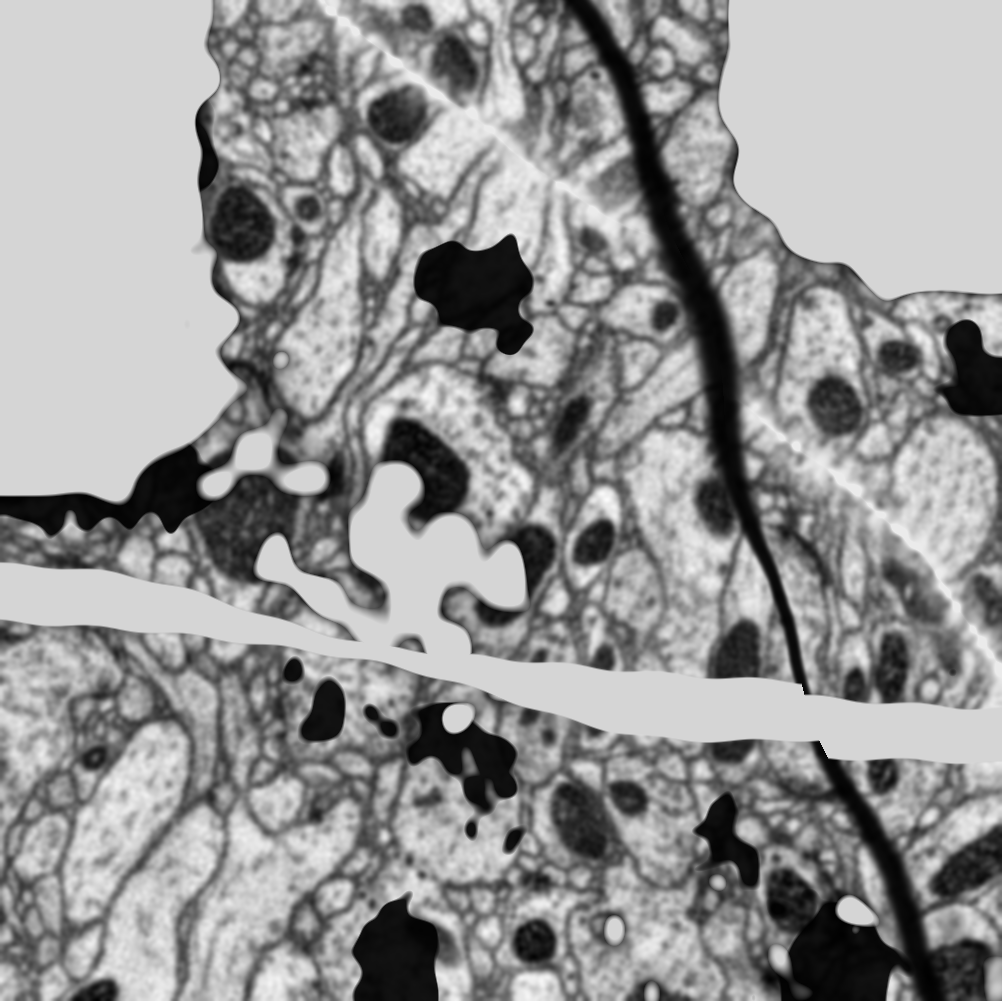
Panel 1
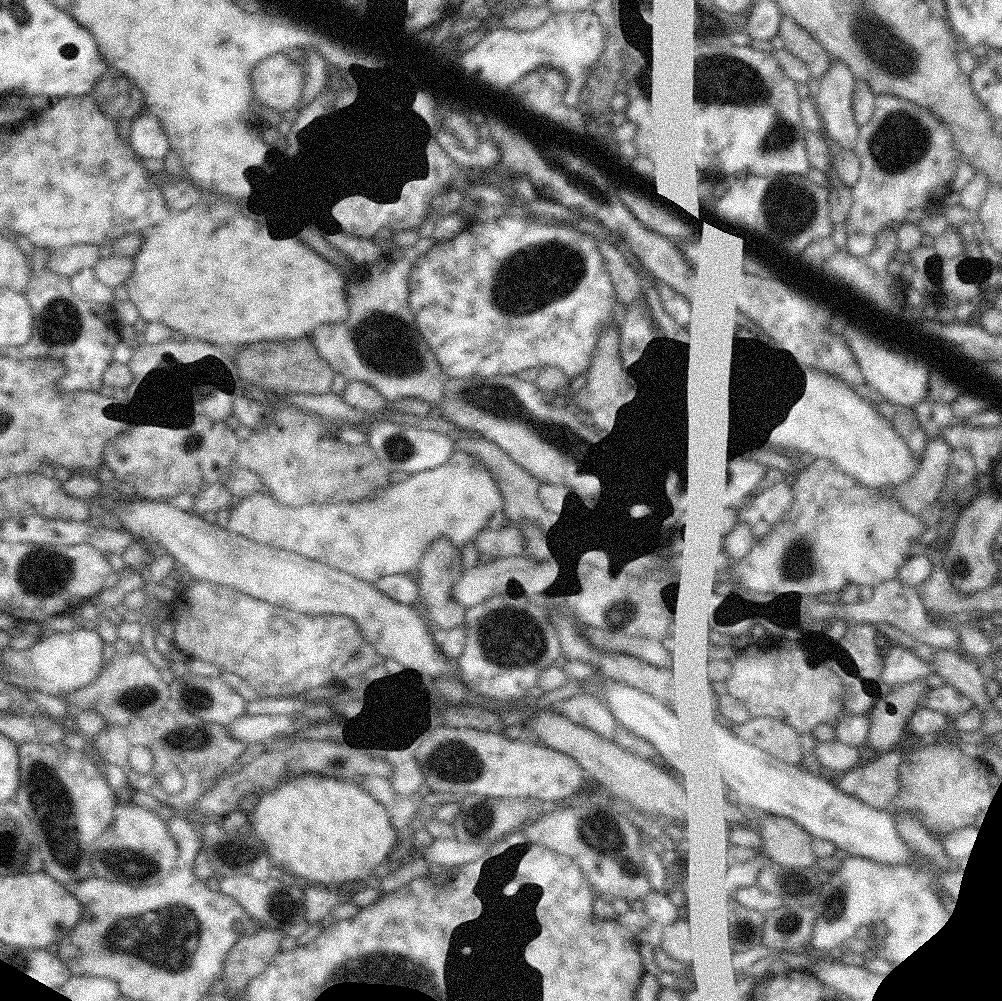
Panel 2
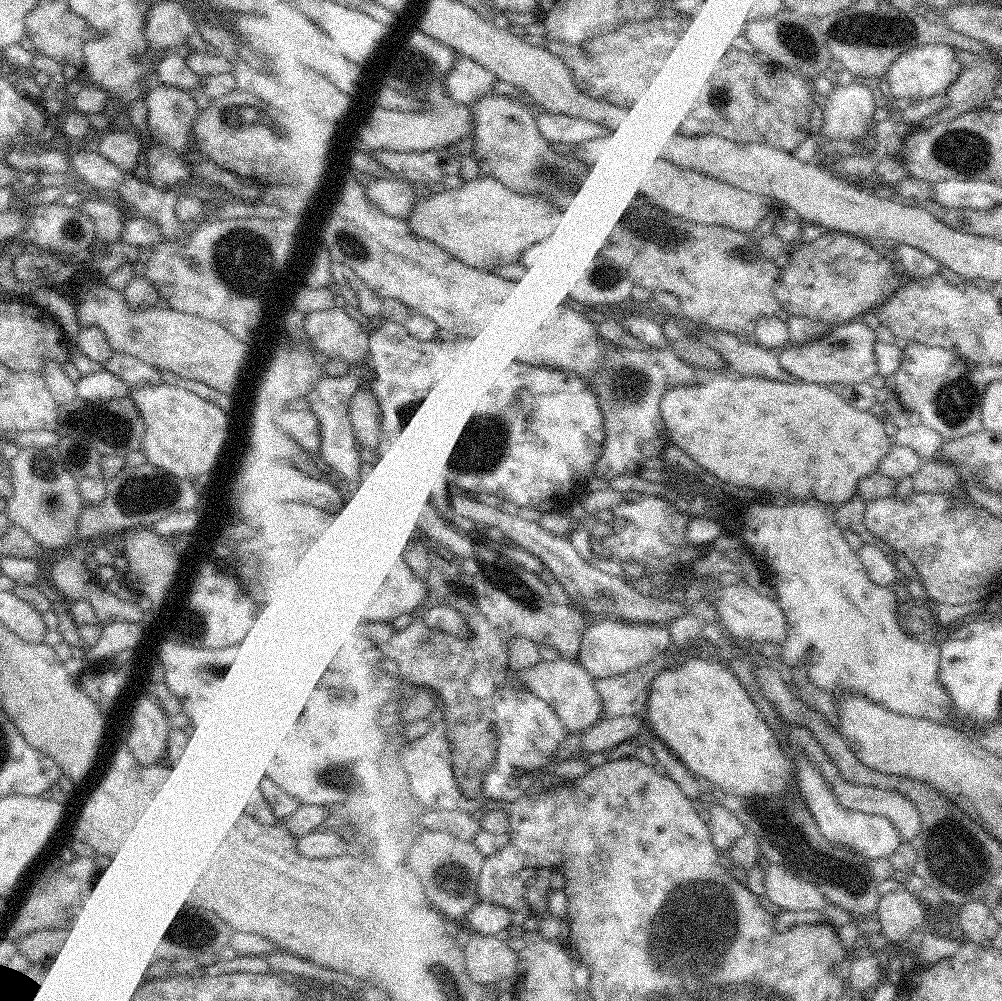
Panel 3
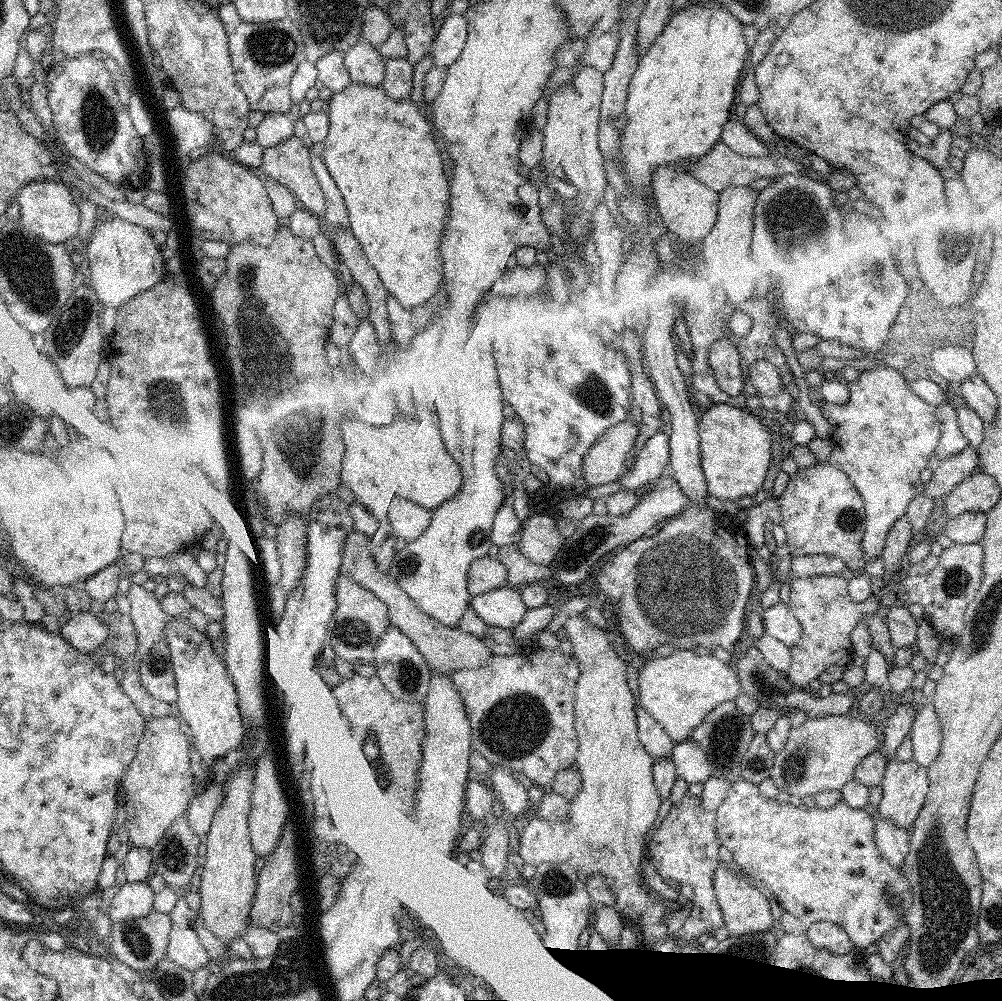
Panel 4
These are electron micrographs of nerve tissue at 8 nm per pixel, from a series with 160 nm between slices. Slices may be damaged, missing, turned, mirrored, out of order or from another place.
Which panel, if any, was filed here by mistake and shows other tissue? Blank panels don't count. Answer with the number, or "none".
none

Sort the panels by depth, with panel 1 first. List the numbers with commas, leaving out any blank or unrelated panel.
1, 2, 3, 4

